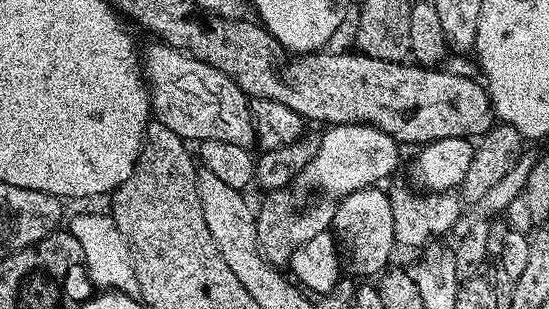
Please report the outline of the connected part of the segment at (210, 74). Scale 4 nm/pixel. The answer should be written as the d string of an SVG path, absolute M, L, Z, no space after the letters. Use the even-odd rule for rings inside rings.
M153 41L143 51L142 75L145 76L149 89L150 110L154 120L167 126L167 129L171 129L181 139L191 143L200 143L203 140L226 141L248 148L254 144L253 118L250 117L248 96L221 70L165 43Z

